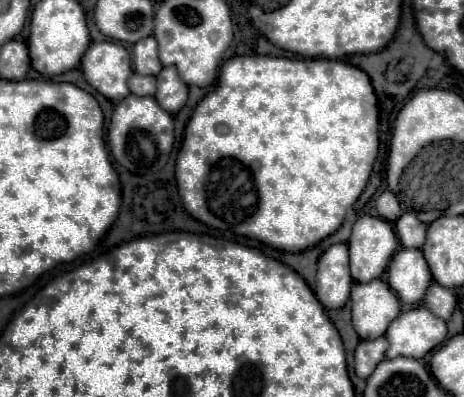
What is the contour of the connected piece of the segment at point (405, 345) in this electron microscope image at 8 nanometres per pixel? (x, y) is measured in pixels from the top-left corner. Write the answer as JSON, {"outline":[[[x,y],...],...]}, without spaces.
{"outline":[[[418,306],[392,320],[386,338],[390,342],[386,358],[422,358],[446,338],[446,322]]]}

